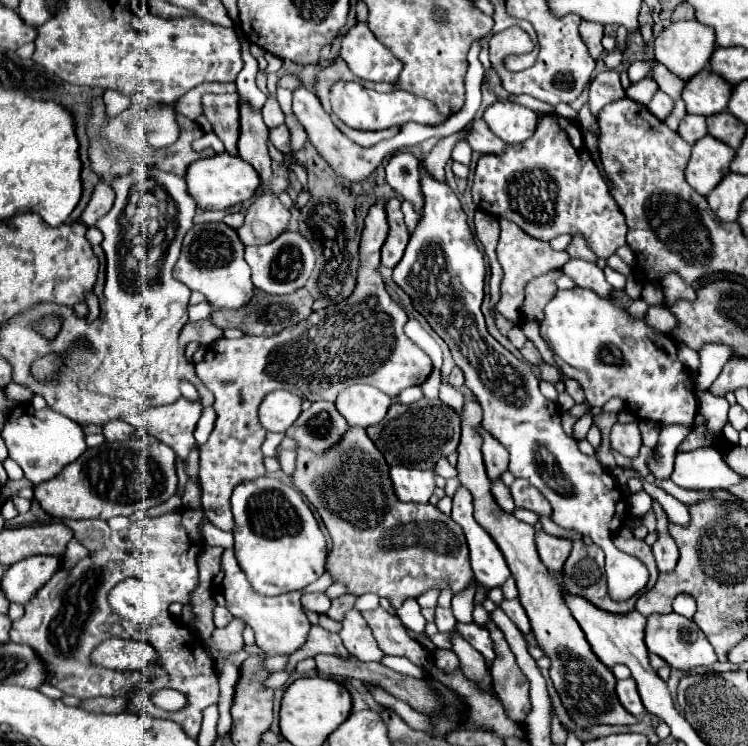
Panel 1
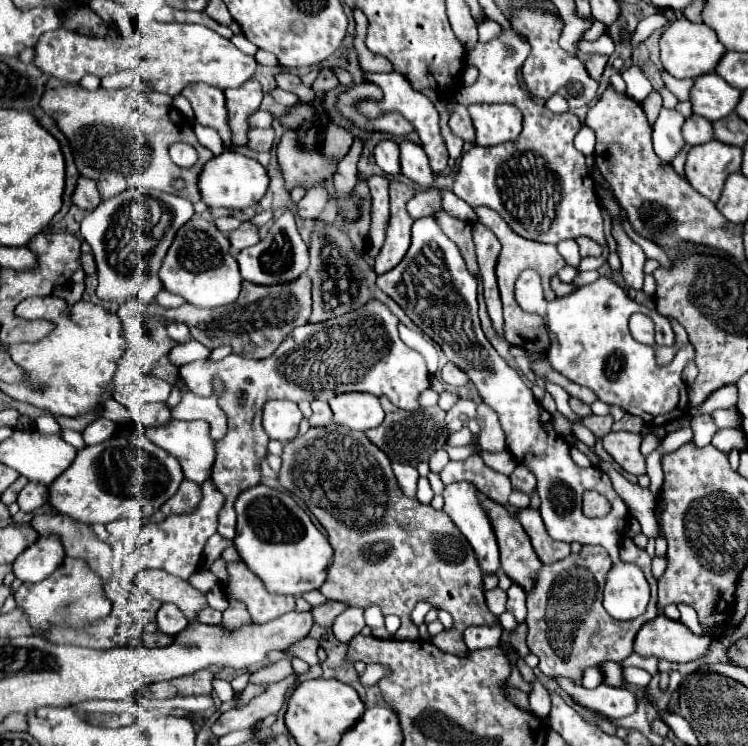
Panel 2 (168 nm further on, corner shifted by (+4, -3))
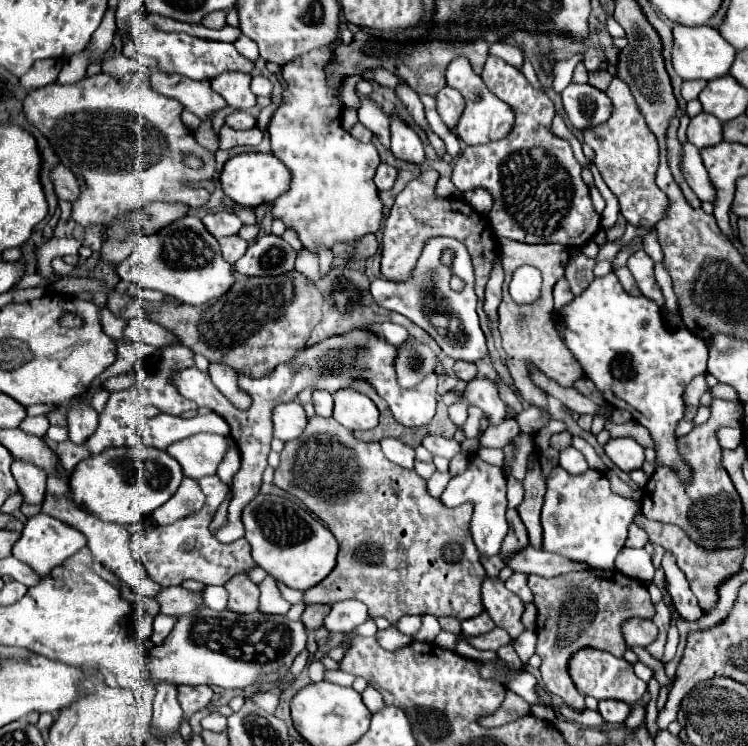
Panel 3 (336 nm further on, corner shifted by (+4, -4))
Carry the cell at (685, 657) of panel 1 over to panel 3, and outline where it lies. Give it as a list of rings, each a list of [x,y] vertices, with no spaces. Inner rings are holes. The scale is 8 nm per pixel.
[[[628,620],[624,626],[624,638],[626,638],[626,644],[630,648],[634,646],[640,646],[640,648],[648,648],[656,638],[658,638],[658,628],[652,620]]]

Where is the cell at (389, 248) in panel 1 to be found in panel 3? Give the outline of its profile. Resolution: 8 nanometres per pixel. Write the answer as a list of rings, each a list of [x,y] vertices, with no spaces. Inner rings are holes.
[[[428,170],[422,172],[418,178],[410,180],[402,192],[398,192],[394,206],[386,218],[384,230],[382,230],[382,276],[402,282],[410,278],[410,272],[414,270],[414,264],[422,252],[422,244],[430,236],[452,236],[460,240],[472,258],[474,274],[478,280],[476,294],[482,300],[484,298],[484,286],[490,276],[492,262],[498,254],[496,238],[488,226],[488,220],[474,212],[468,202],[462,200],[434,200],[434,184],[438,180],[438,172]]]

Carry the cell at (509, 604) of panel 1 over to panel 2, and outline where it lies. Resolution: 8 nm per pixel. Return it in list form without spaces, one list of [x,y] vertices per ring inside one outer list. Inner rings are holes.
[[[512,583],[512,587],[508,589],[508,613],[512,613],[516,617],[518,623],[522,623],[526,619],[526,591],[518,585]]]

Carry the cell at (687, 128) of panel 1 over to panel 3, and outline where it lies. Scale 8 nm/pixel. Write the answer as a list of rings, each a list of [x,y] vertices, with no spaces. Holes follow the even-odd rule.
[[[702,112],[690,120],[686,136],[696,148],[714,146],[722,140],[722,122],[716,116]]]

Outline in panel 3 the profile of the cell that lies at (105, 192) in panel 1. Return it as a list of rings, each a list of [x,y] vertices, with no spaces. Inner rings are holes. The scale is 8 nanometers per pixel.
[[[56,166],[52,170],[52,180],[54,180],[54,188],[56,188],[56,196],[60,200],[70,200],[74,202],[80,196],[80,184],[76,180],[76,176],[70,172],[70,168],[66,166]]]

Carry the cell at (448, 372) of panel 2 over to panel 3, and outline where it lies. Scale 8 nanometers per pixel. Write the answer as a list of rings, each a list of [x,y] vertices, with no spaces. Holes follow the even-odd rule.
[[[454,362],[454,376],[458,380],[470,382],[476,376],[476,364],[470,364],[470,362]]]

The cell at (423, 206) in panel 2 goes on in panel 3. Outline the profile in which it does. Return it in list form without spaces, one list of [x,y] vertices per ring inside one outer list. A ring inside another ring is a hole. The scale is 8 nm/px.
[[[440,176],[438,184],[436,184],[436,190],[434,190],[434,196],[440,198],[440,200],[446,200],[446,198],[460,198],[462,192],[458,192],[458,188],[452,184],[452,180],[448,176]]]

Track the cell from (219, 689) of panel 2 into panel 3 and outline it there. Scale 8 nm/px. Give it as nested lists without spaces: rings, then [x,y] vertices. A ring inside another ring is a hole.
[[[212,712],[208,718],[202,720],[202,728],[208,728],[208,730],[224,730],[226,728],[226,716],[222,716],[220,712]]]

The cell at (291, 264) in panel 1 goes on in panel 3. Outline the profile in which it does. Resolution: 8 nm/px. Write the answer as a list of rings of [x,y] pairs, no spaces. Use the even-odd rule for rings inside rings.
[[[266,234],[248,246],[234,270],[244,276],[278,276],[294,270],[294,260],[296,250],[282,236]]]

